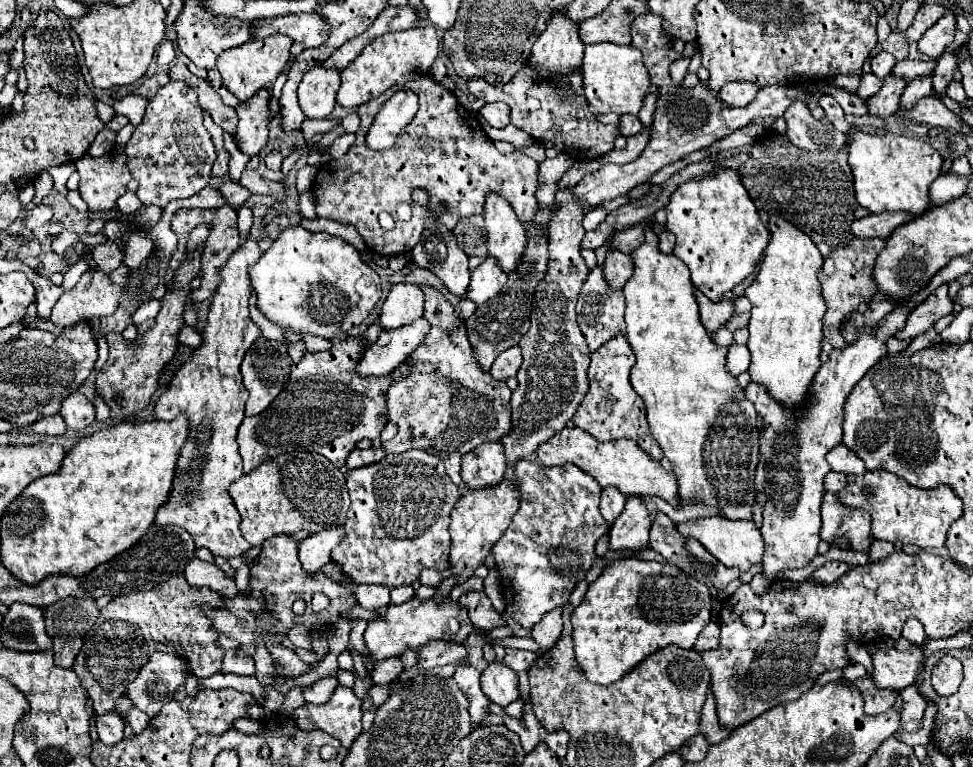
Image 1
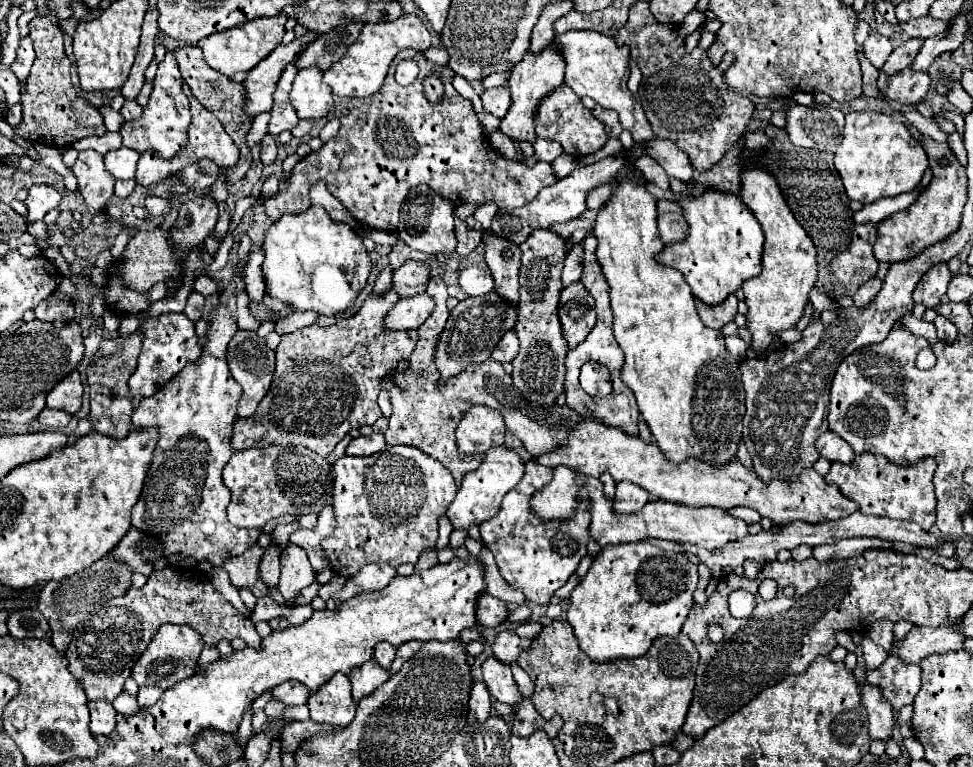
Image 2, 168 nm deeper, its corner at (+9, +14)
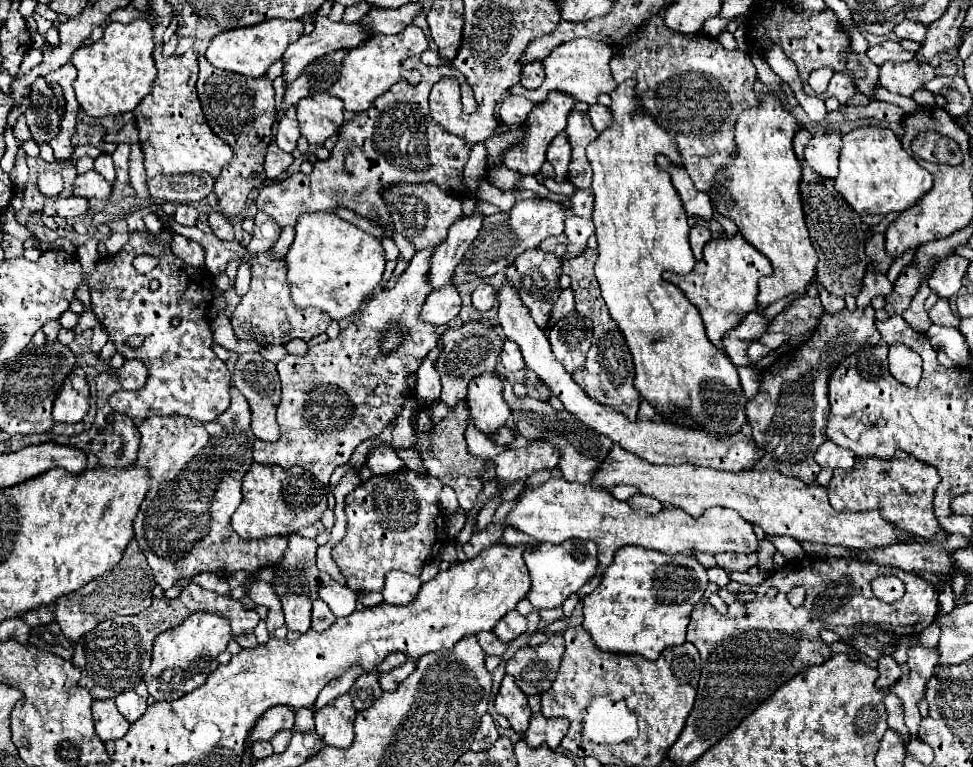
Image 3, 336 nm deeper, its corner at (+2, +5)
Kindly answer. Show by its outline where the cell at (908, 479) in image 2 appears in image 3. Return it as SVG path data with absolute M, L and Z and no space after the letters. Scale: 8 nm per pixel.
M896 451L892 459L858 457L850 471L836 469L830 485L830 505L838 511L870 511L876 509L882 517L894 525L904 525L910 533L922 539L930 539L938 533L940 525L932 511L932 499L936 485L940 483L938 471L926 463L918 463L904 451Z

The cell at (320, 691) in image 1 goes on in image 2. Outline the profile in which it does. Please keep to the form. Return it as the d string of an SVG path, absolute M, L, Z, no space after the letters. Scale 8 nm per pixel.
M287 680L273 688L273 696L283 700L283 704L307 704L311 690L307 686L303 686L301 682Z

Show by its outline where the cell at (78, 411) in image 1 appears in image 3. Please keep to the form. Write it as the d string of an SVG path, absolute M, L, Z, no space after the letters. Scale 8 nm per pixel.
M74 369L62 383L56 399L52 417L56 423L78 423L84 419L90 407L90 391L84 369Z

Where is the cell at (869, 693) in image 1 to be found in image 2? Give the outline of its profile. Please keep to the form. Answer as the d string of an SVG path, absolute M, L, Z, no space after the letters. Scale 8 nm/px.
M857 682L861 690L861 706L869 714L869 734L873 740L889 740L893 734L893 708L881 690L869 682Z

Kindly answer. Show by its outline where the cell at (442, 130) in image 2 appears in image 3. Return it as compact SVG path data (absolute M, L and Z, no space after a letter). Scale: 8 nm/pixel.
M410 57L402 63L408 69L418 69L422 81L410 85L406 79L398 81L388 93L378 97L370 109L356 113L338 131L338 143L326 161L316 161L310 175L294 173L286 179L266 185L256 195L258 211L268 213L278 221L280 227L296 225L302 213L334 213L336 207L346 207L376 225L388 229L392 227L390 211L382 203L380 191L386 185L410 181L410 183L438 183L448 193L464 195L466 187L462 181L462 171L470 155L470 147L456 135L444 131L428 111L428 95L436 81L442 77L456 77L462 89L462 105L466 113L474 113L478 107L474 93L458 69L440 65L428 67L420 57Z

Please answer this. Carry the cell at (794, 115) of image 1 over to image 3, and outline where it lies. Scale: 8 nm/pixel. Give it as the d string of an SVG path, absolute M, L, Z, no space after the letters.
M814 133L812 141L806 145L804 155L808 167L822 179L834 179L838 173L838 153L840 153L840 133Z

